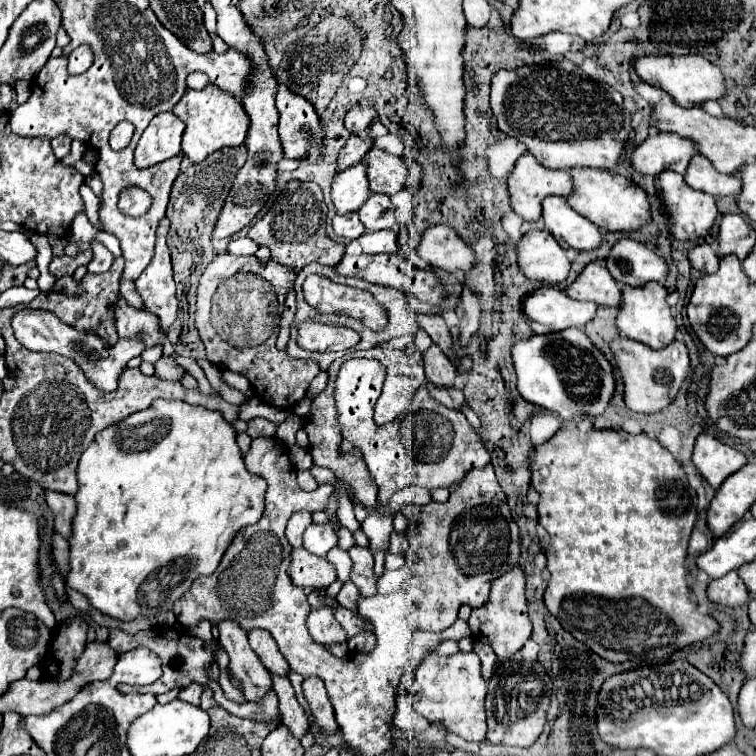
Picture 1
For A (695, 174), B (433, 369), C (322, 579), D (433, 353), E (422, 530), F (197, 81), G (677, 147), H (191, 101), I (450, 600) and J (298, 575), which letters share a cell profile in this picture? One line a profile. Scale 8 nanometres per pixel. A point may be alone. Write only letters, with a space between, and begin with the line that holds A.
A
B D
C J
E I
F
G
H

